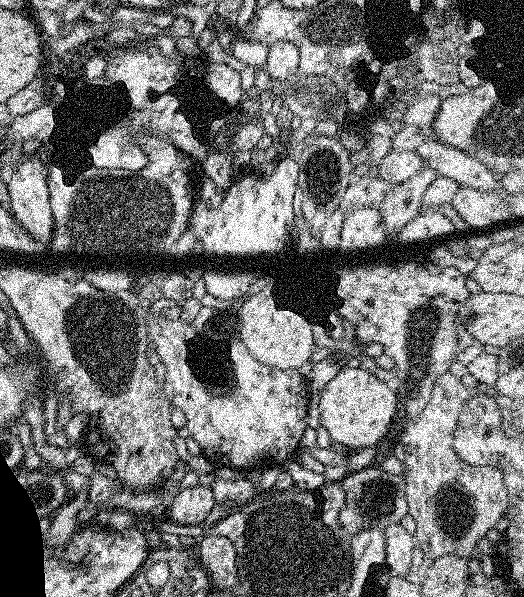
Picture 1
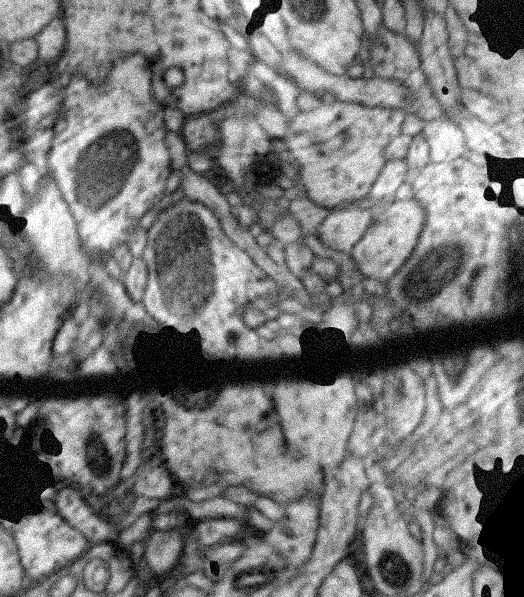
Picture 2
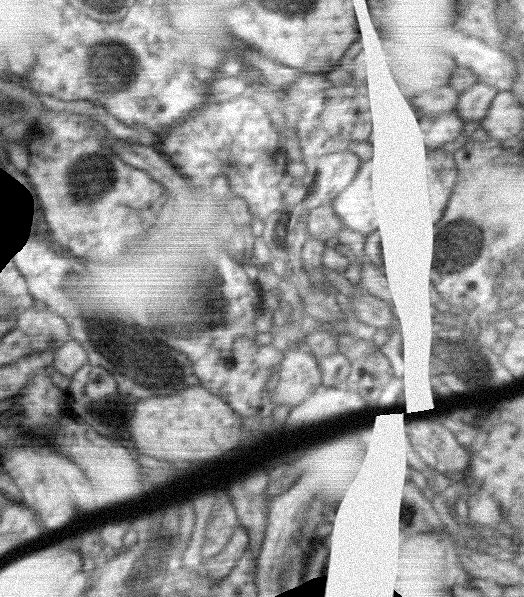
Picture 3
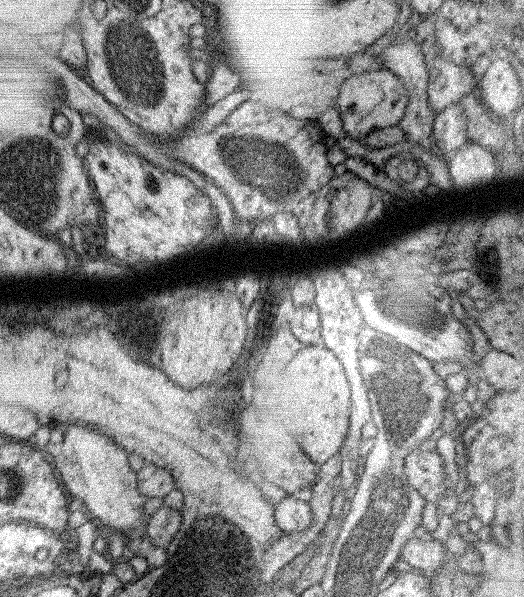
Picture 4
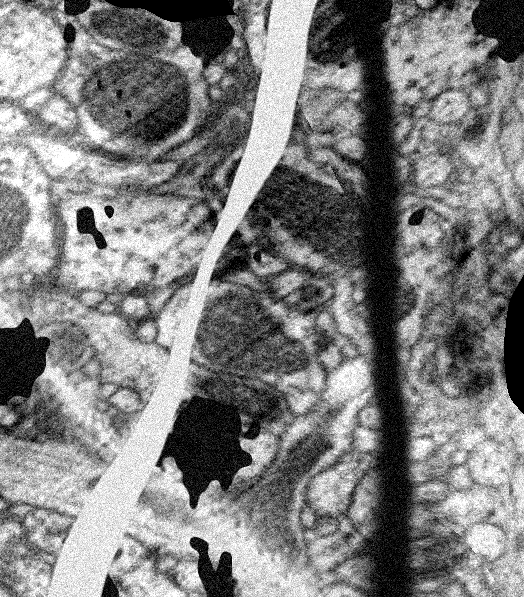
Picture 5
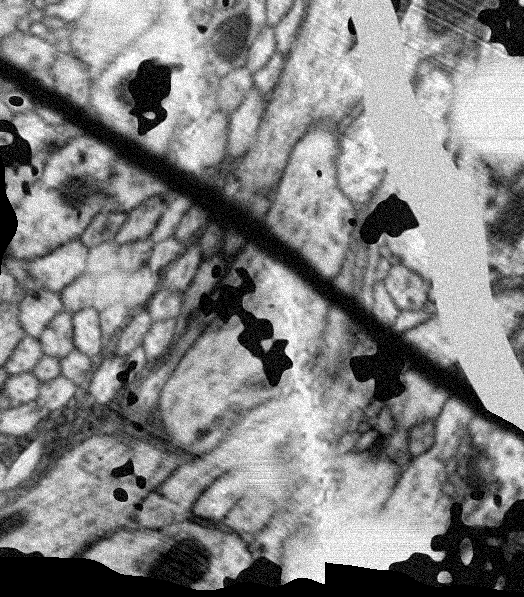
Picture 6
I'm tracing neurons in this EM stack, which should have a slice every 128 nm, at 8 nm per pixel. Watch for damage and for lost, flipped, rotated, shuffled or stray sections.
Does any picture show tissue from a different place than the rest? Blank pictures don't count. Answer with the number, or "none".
6

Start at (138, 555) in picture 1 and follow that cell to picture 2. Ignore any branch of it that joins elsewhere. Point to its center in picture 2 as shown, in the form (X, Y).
(45, 542)

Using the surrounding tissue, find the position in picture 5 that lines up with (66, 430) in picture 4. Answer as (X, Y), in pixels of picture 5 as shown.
(37, 511)

